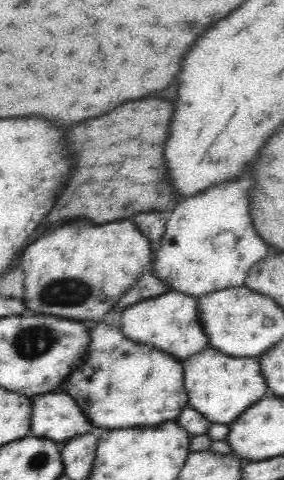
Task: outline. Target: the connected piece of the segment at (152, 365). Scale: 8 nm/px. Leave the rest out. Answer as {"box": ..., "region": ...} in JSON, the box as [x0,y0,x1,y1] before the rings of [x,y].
{"box":[55,322,188,429],"region":[[[99,322],[89,330],[89,347],[84,352],[83,363],[75,366],[72,372],[64,377],[62,384],[55,392],[67,393],[73,401],[85,410],[87,418],[95,428],[128,429],[135,427],[155,427],[161,423],[175,421],[181,412],[188,407],[187,393],[183,386],[183,366],[166,352],[149,346],[135,343],[121,332],[119,326]]]}

